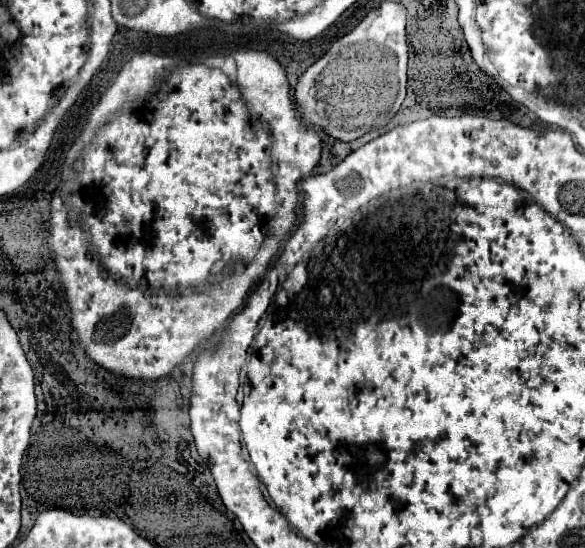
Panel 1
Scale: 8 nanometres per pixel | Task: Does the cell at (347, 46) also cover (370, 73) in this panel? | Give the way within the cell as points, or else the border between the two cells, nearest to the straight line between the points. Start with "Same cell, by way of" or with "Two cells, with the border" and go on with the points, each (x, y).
Same cell, by way of (361, 54)

